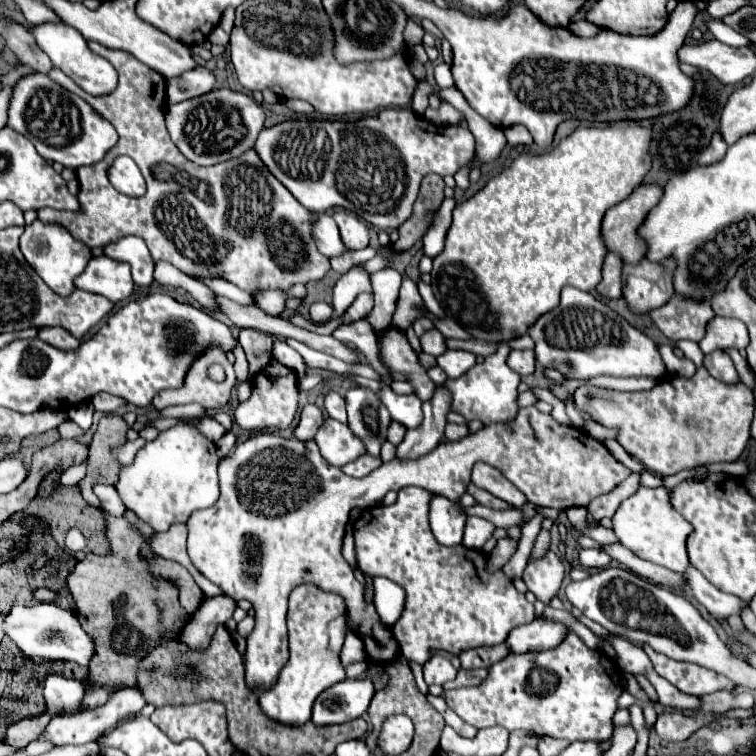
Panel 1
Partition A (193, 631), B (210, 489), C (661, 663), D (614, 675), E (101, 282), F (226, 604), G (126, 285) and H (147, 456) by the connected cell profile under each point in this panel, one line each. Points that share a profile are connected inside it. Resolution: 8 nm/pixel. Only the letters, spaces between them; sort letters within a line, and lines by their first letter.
A F
B H
C
D
E G

